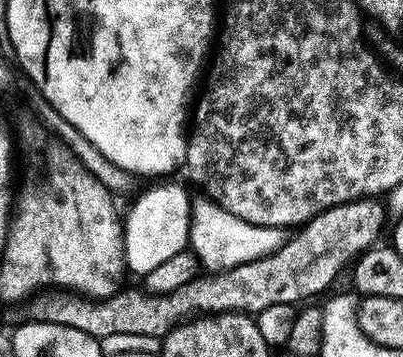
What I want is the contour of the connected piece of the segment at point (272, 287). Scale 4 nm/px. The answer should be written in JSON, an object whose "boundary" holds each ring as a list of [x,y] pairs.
{"boundary":[[[369,197],[367,199],[357,199],[354,203],[343,203],[337,207],[331,207],[326,209],[322,214],[316,215],[313,219],[309,219],[307,223],[303,224],[299,228],[300,233],[293,237],[288,244],[280,247],[277,251],[269,250],[259,259],[246,261],[245,264],[239,264],[237,267],[232,267],[225,271],[218,271],[215,273],[200,273],[197,274],[195,279],[189,281],[188,284],[182,285],[181,288],[174,289],[172,292],[166,292],[164,294],[153,294],[147,289],[140,289],[140,291],[127,291],[127,289],[121,289],[116,291],[113,295],[106,295],[103,297],[85,297],[80,293],[73,293],[68,289],[44,289],[39,293],[33,294],[31,298],[23,304],[24,308],[20,311],[20,319],[24,321],[43,321],[46,323],[58,323],[60,325],[70,325],[76,329],[82,329],[84,333],[90,333],[95,339],[101,340],[106,337],[110,337],[111,334],[134,334],[134,335],[154,335],[157,337],[164,337],[168,334],[170,330],[181,320],[181,317],[189,316],[190,311],[196,311],[192,313],[219,313],[219,312],[243,312],[247,313],[252,317],[259,316],[261,311],[270,309],[274,305],[300,305],[305,301],[303,299],[308,299],[311,295],[320,295],[328,286],[331,285],[332,281],[335,279],[336,274],[343,269],[344,265],[349,261],[349,263],[360,253],[368,250],[369,247],[373,246],[377,242],[376,234],[380,231],[380,226],[384,223],[384,215],[386,216],[386,211],[383,206],[380,207],[375,198]]]}

